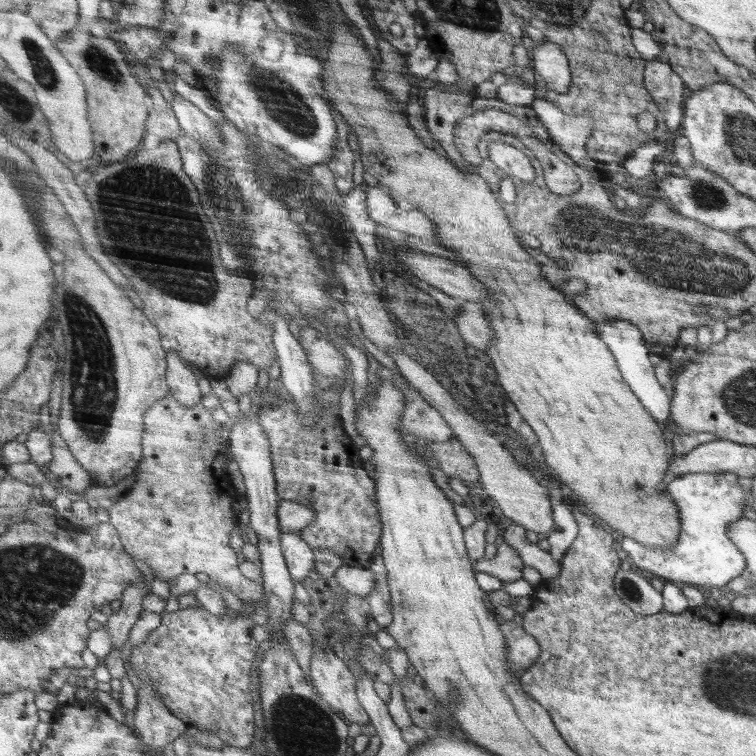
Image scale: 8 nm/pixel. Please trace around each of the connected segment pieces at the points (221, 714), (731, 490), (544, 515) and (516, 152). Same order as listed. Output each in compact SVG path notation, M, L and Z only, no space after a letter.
M194 606L188 607L187 609L178 609L172 612L163 612L164 622L160 628L154 630L150 633L150 637L142 645L133 648L132 656L134 662L134 669L137 676L142 680L150 680L154 682L153 686L155 690L164 698L166 706L171 708L172 712L178 718L183 718L184 722L189 725L198 726L202 731L212 731L220 735L220 739L224 741L230 747L247 748L248 744L252 744L252 738L254 738L254 714L252 714L252 692L250 692L250 668L252 668L252 662L256 658L256 650L258 650L258 644L250 638L250 628L254 626L250 619L242 620L242 616L237 616L236 618L231 618L227 614L214 614L210 610L206 609L204 606Z
M689 473L667 483L663 492L670 493L678 505L682 527L679 544L674 549L660 551L644 547L622 535L620 546L626 558L633 558L636 566L658 577L704 588L724 586L746 572L747 559L727 534L730 522L736 522L747 515L753 516L747 504L748 491L738 480L728 482L722 473Z
M390 348L388 355L392 356L398 370L400 370L400 374L407 379L410 386L422 395L428 405L439 411L444 420L451 425L454 437L474 456L480 474L479 485L487 490L487 494L495 502L500 515L511 518L512 522L519 524L526 530L549 534L552 526L554 526L549 490L540 485L540 482L533 478L527 467L519 464L512 457L512 453L505 450L504 445L497 438L494 438L493 434L484 425L480 424L479 421L466 412L461 404L456 402L452 395L444 389L440 378L437 378L430 370L426 370L421 363L413 360L400 348L398 350Z
M510 139L495 141L488 146L488 158L507 175L516 176L522 182L532 182L536 172L532 160L528 159L528 150L520 150L510 145Z

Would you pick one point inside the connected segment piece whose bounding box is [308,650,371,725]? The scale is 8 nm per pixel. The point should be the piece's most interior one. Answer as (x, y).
(333, 681)

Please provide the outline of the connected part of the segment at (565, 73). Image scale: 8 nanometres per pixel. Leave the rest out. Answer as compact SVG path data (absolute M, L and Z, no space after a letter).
M545 38L539 46L533 47L532 66L546 82L550 91L566 94L572 86L571 66L560 46Z

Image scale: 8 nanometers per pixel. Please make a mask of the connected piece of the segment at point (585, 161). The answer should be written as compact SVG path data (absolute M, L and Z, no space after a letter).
M544 97L535 98L530 107L550 133L552 143L558 145L577 165L588 169L594 169L594 167L604 169L604 163L588 156L588 137L592 131L590 112L566 116L554 102Z

